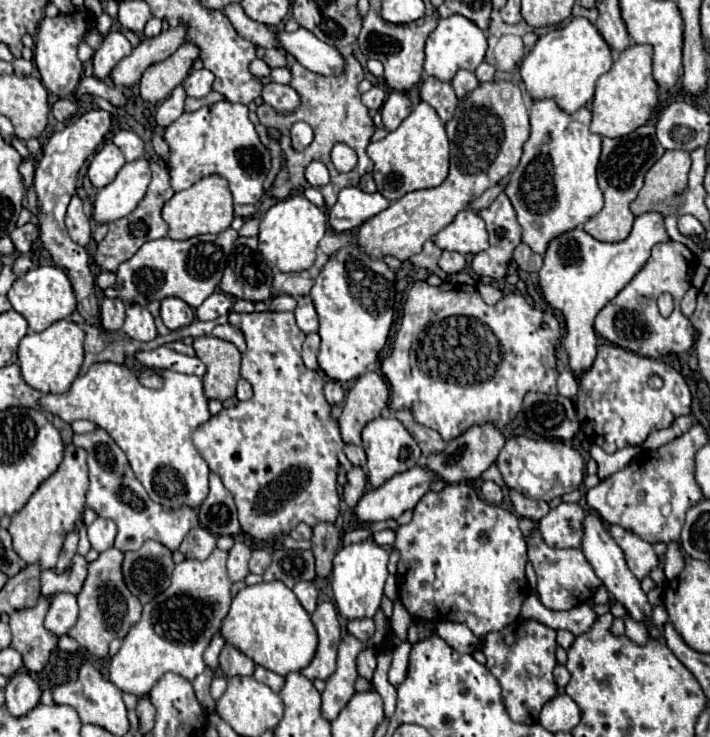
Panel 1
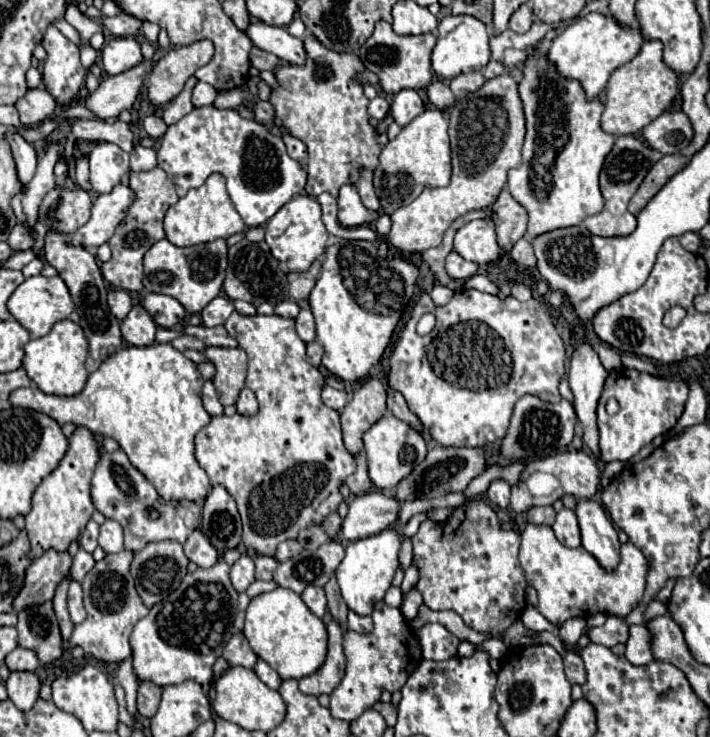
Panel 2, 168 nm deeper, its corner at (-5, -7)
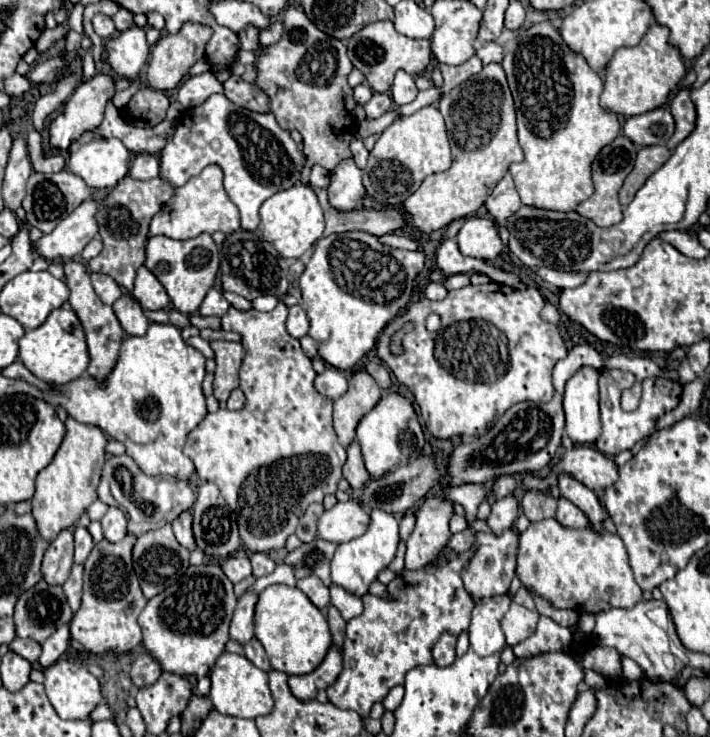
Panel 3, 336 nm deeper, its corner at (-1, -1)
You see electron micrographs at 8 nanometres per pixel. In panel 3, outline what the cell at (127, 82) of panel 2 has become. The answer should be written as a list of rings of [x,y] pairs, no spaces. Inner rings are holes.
[[[95,75],[93,79],[81,83],[77,87],[77,91],[67,99],[63,113],[59,113],[51,125],[49,125],[49,149],[57,151],[57,153],[67,153],[69,147],[79,141],[79,137],[85,131],[93,131],[99,127],[99,123],[103,121],[103,111],[107,101],[115,95],[115,87],[113,87],[113,79],[109,75]]]

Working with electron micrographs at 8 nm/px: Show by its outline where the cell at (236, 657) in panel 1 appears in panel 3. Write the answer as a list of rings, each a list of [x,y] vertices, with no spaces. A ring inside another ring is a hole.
[[[245,591],[237,599],[237,607],[231,621],[231,639],[245,645],[253,637],[253,613],[257,605],[257,593]]]

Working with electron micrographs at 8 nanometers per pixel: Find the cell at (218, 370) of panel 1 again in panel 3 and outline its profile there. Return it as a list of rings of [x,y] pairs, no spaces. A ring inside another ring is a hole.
[[[211,341],[211,347],[215,351],[215,379],[213,379],[213,393],[217,401],[225,403],[229,399],[229,393],[239,387],[239,367],[243,361],[243,345],[233,341]]]

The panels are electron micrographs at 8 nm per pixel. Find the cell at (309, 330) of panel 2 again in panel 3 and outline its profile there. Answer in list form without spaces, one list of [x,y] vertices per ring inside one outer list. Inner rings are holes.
[[[293,305],[289,307],[289,317],[287,317],[287,333],[295,339],[305,337],[309,331],[309,319],[307,313],[303,311],[301,305]]]

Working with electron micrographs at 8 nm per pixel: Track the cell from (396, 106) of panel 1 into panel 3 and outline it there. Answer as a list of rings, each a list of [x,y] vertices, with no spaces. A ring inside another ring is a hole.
[[[397,71],[395,73],[395,81],[391,87],[391,97],[395,101],[395,105],[405,105],[411,103],[417,97],[417,87],[415,87],[415,77],[405,73],[405,71]]]

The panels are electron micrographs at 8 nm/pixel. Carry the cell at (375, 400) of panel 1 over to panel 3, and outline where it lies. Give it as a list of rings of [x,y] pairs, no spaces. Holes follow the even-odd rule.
[[[357,371],[349,381],[349,391],[333,401],[333,427],[343,447],[349,447],[355,439],[357,423],[377,405],[379,399],[381,389],[375,379],[365,371]]]

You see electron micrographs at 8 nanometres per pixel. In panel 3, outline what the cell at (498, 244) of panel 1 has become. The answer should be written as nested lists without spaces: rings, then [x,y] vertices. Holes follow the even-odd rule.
[[[509,173],[497,183],[497,187],[495,187],[493,193],[489,195],[485,207],[487,207],[489,213],[495,217],[497,225],[505,225],[507,217],[521,207],[519,193],[517,193],[517,189],[515,189],[513,179],[511,179]]]

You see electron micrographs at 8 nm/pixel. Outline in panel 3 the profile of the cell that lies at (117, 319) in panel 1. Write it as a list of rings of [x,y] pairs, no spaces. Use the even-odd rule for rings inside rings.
[[[89,273],[91,277],[91,285],[95,289],[95,293],[99,295],[99,299],[107,305],[111,305],[115,299],[121,297],[121,287],[109,277],[109,275],[103,275],[103,273]]]

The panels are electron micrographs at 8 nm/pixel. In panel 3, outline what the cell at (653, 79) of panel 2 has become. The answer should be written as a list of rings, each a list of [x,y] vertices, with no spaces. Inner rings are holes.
[[[653,23],[645,33],[645,37],[639,41],[639,45],[621,47],[619,51],[615,51],[605,71],[607,73],[605,73],[605,89],[601,93],[601,107],[611,109],[617,115],[631,117],[661,107],[667,101],[671,89],[675,89],[679,81],[685,77],[687,69],[683,65],[679,49],[669,43],[667,27]]]

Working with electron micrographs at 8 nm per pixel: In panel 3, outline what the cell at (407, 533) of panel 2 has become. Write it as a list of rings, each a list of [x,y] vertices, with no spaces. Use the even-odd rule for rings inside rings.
[[[463,485],[449,491],[449,499],[463,505],[463,509],[469,515],[469,523],[477,517],[477,507],[487,501],[487,489],[483,485]]]

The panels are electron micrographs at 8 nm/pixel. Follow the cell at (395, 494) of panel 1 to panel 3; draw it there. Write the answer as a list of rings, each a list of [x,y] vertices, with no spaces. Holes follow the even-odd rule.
[[[351,499],[347,503],[337,503],[333,509],[327,509],[321,517],[319,517],[319,523],[317,523],[317,539],[323,539],[323,541],[331,541],[331,543],[345,543],[345,541],[351,541],[359,535],[363,535],[369,527],[369,515],[363,511],[363,507],[359,505],[359,501]]]

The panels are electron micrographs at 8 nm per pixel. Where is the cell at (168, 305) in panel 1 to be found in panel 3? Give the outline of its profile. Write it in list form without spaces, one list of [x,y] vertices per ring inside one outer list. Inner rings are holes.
[[[141,265],[137,271],[133,297],[141,303],[141,307],[151,309],[151,311],[169,307],[169,297],[163,285],[159,283],[159,279],[155,279],[155,275],[151,275],[151,271],[147,271],[145,265]]]

